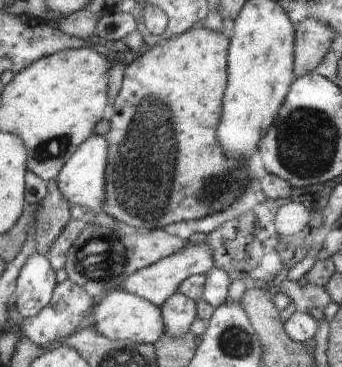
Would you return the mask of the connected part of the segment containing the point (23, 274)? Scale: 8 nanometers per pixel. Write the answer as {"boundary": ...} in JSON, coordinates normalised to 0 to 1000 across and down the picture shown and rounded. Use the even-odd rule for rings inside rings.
{"boundary":[[[91,692],[47,763],[50,850],[67,866],[108,861],[143,828],[164,774],[164,741],[135,695]]]}

